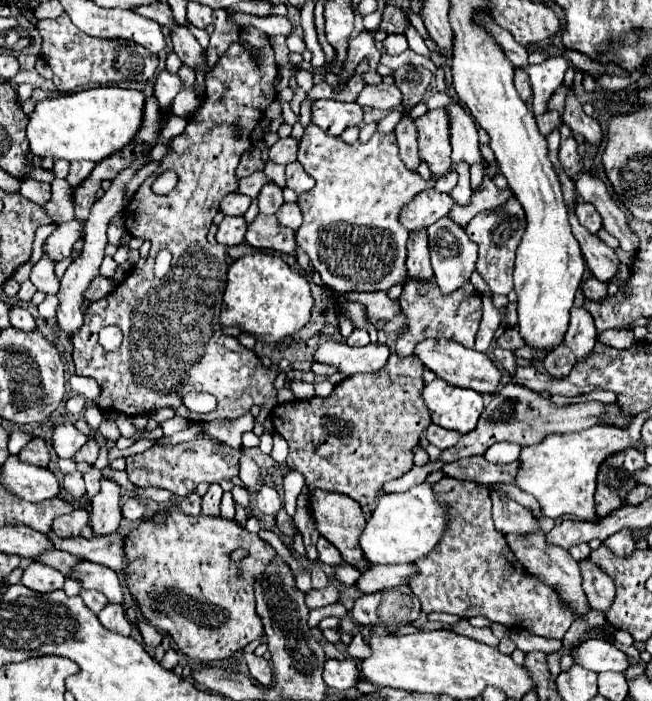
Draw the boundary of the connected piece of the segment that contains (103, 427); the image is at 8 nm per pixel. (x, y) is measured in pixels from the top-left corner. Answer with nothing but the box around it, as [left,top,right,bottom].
[98,414,120,442]

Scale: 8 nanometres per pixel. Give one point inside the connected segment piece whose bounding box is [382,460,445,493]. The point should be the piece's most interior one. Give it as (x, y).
(417, 475)

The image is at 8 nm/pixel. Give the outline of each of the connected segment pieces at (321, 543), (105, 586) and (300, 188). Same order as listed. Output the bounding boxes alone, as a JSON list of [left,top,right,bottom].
[[316,536,342,566],[72,560,124,604],[286,162,314,194]]

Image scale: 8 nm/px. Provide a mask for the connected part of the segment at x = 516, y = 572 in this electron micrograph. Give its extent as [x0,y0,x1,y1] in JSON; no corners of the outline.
[410,476,572,640]

